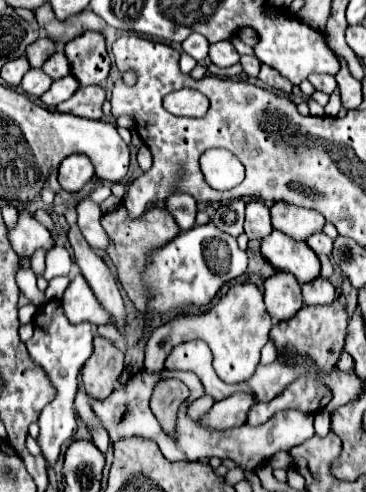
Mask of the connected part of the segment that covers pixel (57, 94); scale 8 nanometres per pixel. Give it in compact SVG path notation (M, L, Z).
M69 74L69 76L65 76L65 78L53 82L51 88L41 96L41 102L47 104L47 106L51 106L51 108L55 108L57 104L61 104L61 102L65 102L67 98L71 98L77 88L79 88L79 82L75 80L75 76Z

